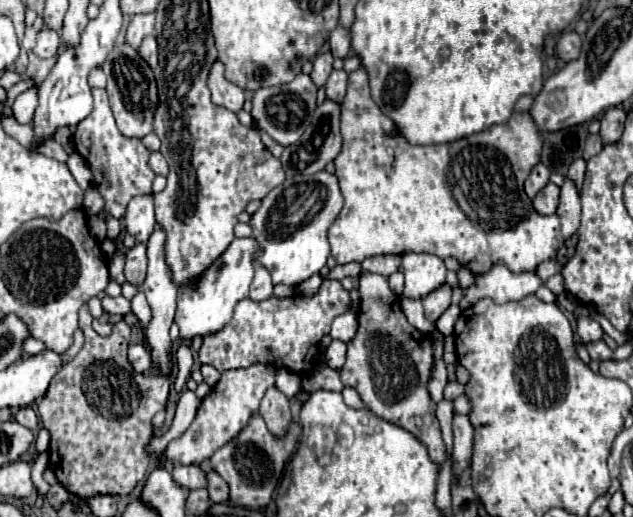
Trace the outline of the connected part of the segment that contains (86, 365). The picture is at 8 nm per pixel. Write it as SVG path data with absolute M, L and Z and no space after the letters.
M88 304L80 308L80 328L86 336L84 348L70 360L60 374L52 380L52 390L38 402L38 414L42 426L50 432L50 470L56 474L60 484L78 498L90 498L96 494L120 494L126 496L134 490L134 486L144 480L148 468L148 452L146 446L154 438L152 418L158 410L166 406L170 382L168 378L160 378L156 374L146 376L138 374L128 358L128 342L130 342L130 326L126 322L116 322L114 330L108 338L98 336L92 328L93 318Z

